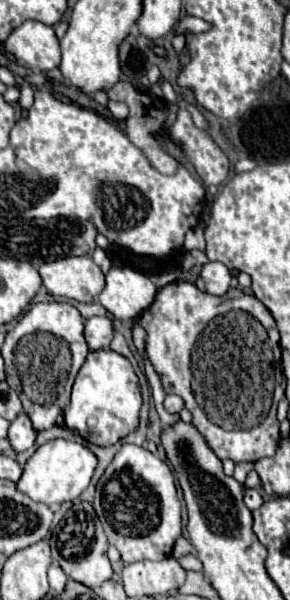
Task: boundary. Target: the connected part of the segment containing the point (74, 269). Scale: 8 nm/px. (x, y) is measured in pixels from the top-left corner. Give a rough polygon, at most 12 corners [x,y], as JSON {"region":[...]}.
{"region":[[64,257],[38,269],[54,297],[92,303],[104,273],[88,257]]}

